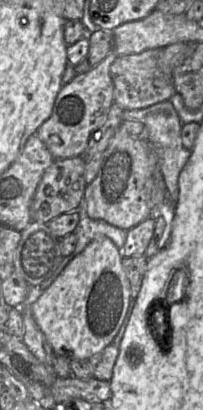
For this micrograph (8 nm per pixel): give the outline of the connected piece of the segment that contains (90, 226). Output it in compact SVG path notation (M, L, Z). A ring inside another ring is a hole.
M85 195L78 211L80 221L75 232L77 245L73 250L73 259L77 257L90 242L102 236L110 238L119 249L123 249L128 231L113 226L103 220L90 218L85 210Z

